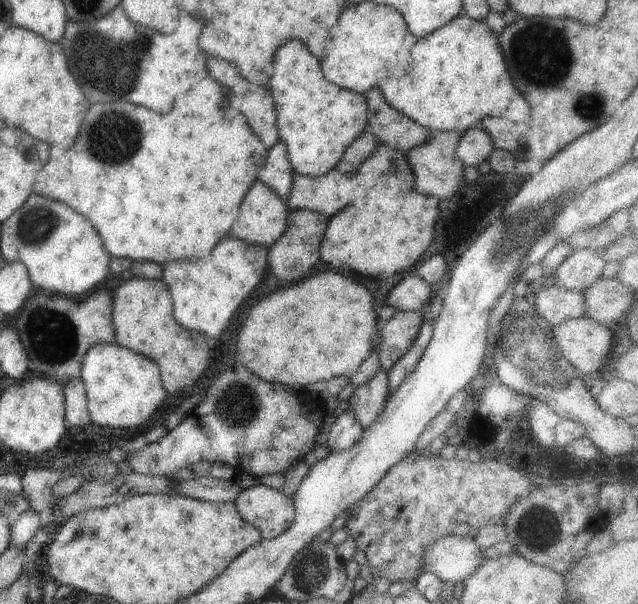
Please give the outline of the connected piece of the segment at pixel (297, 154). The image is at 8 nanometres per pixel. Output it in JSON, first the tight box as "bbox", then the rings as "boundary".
{"bbox":[270,40,368,177],"boundary":[[[288,40],[276,50],[270,94],[276,104],[276,126],[288,148],[288,160],[294,172],[319,177],[340,162],[354,139],[367,130],[368,105],[362,94],[344,90],[322,76],[320,62],[300,40]]]}

